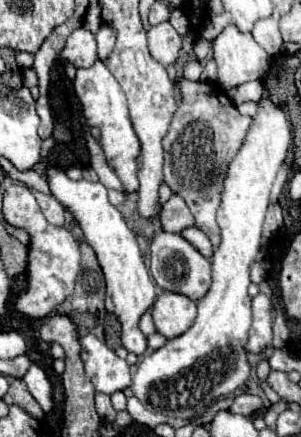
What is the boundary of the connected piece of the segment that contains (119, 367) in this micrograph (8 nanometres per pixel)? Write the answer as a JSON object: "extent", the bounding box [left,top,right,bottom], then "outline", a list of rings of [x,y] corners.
{"extent":[79,334,131,394],"outline":[[[93,334],[79,338],[81,360],[85,364],[85,376],[91,380],[97,392],[113,394],[125,390],[131,384],[129,364],[121,360],[103,340]]]}

